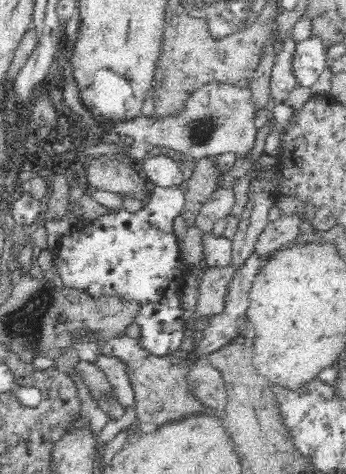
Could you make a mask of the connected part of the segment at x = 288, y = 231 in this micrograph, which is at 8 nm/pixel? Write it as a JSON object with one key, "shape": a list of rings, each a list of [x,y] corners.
{"shape":[[[281,215],[279,219],[270,221],[258,237],[254,251],[268,257],[275,250],[288,247],[300,234],[299,225],[301,225],[299,215]]]}

